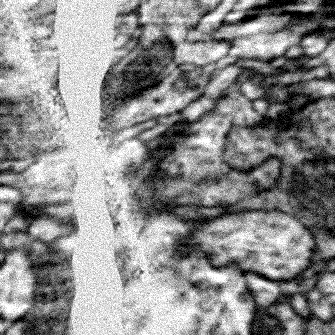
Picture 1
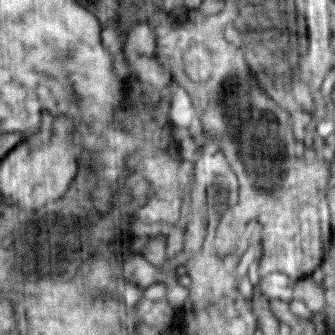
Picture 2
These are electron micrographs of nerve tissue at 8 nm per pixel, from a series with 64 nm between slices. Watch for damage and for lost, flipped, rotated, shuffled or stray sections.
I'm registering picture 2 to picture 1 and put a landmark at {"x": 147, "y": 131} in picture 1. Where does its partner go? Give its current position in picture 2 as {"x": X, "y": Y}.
{"x": 188, "y": 132}

